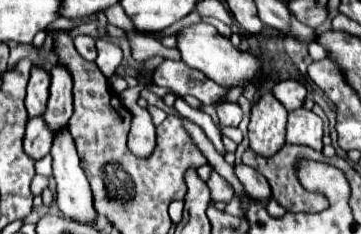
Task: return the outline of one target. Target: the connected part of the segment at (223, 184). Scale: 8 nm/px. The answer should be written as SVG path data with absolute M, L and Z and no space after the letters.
M211 169L211 177L207 181L209 191L211 191L211 199L213 201L223 201L229 203L235 197L235 189L229 185L229 181L225 181L225 177L221 177L215 169Z

